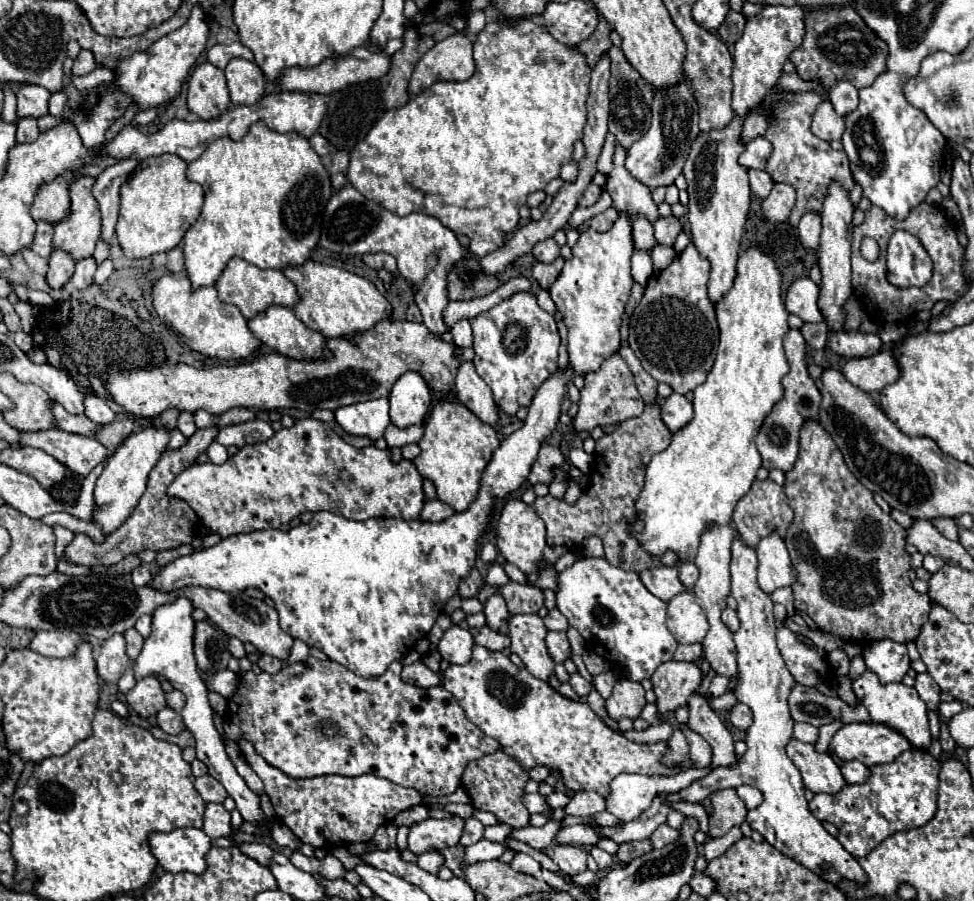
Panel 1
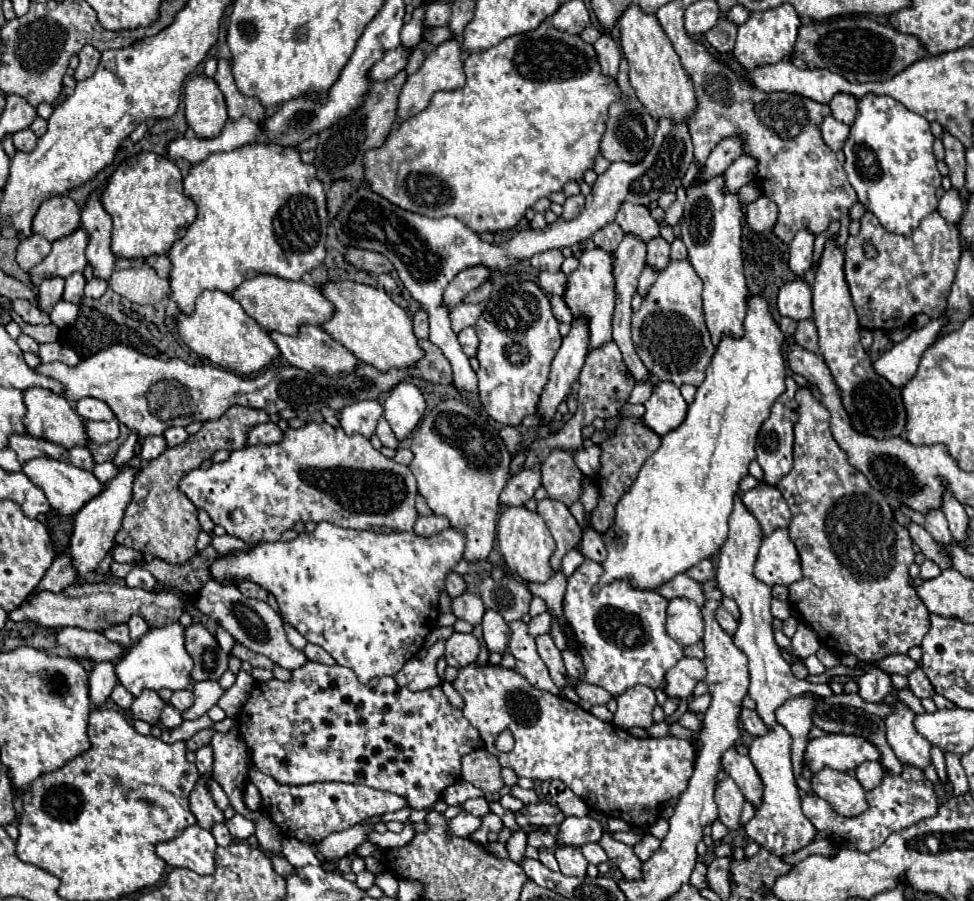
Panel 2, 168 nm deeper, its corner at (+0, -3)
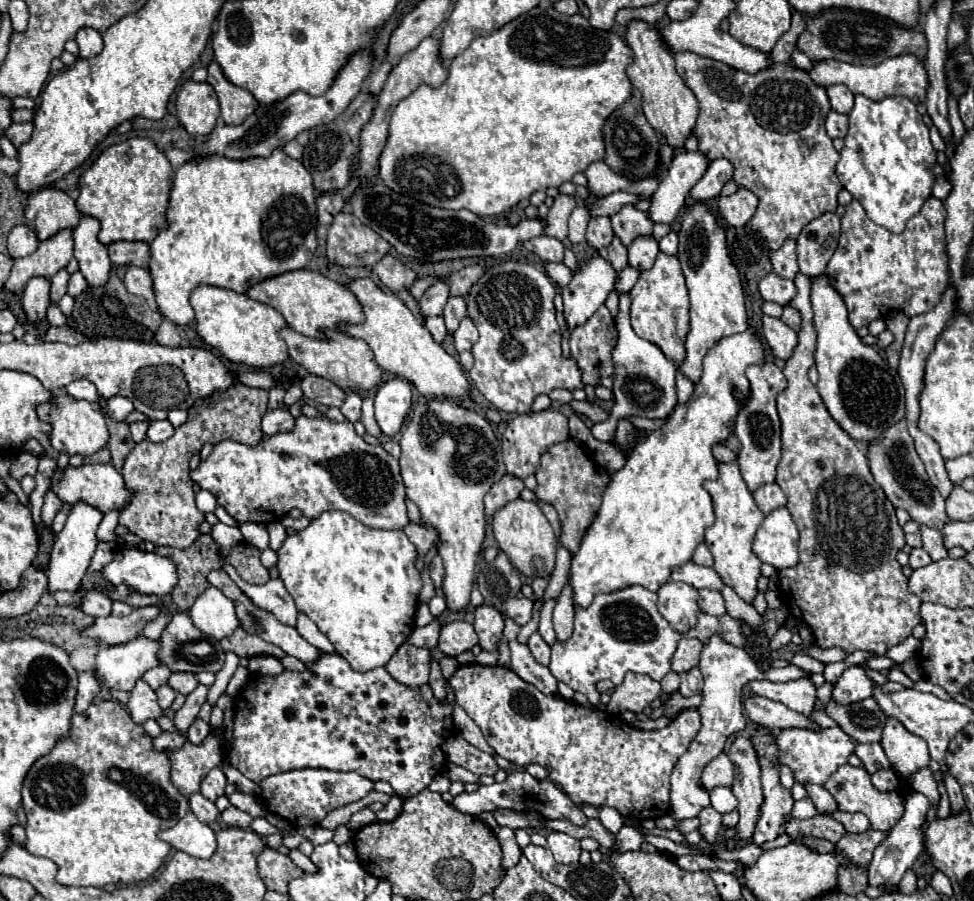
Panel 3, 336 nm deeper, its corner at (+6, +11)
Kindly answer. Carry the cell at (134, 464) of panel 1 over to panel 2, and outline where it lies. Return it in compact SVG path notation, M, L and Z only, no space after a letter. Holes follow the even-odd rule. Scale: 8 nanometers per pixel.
M129 466L121 468L117 472L117 476L105 484L103 492L99 496L95 496L93 500L89 500L75 514L75 528L73 528L73 534L71 534L69 552L71 552L71 558L73 558L73 564L75 564L75 570L77 570L79 578L93 572L99 566L99 562L107 556L107 552L111 550L115 534L121 530L125 510L127 510L129 502L133 500L133 482L135 482L137 472L139 472L137 468L129 468Z

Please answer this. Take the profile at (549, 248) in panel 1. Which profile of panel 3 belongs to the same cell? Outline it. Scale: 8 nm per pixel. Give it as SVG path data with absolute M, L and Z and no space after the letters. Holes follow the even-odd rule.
M545 234L537 236L537 238L531 238L531 240L525 240L523 246L531 252L535 252L541 260L545 262L563 262L563 252L565 252L565 246L557 240L557 238L549 238Z

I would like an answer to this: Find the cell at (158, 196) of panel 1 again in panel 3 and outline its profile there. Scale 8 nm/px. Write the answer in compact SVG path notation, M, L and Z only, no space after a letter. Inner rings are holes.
M129 138L121 144L113 144L101 152L101 156L93 162L89 170L85 170L79 178L79 198L75 206L81 214L93 216L99 220L99 242L113 244L119 240L127 242L151 242L163 228L167 228L165 210L169 206L169 178L171 178L171 164L161 150L149 138Z

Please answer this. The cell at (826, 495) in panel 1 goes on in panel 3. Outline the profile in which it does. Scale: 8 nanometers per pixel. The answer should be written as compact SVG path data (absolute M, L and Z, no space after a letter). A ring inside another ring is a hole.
M795 276L797 294L787 304L801 314L801 330L797 332L799 342L787 358L783 374L787 388L777 396L777 412L781 418L781 460L777 466L777 484L787 494L787 510L791 512L799 528L799 564L795 568L779 570L779 598L791 610L793 618L811 628L815 644L819 648L839 646L847 654L855 650L867 650L873 656L883 656L891 646L901 644L911 630L921 624L919 606L921 600L909 592L907 578L897 562L897 552L905 546L905 536L895 518L895 508L885 500L881 486L869 472L867 456L847 432L831 418L817 388L809 382L809 368L815 358L815 328L811 310L811 276Z

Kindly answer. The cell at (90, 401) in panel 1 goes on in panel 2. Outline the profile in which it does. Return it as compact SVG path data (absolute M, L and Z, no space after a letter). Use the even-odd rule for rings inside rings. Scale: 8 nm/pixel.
M81 398L77 402L77 414L87 420L113 420L115 418L111 408L103 400L97 400L97 398Z

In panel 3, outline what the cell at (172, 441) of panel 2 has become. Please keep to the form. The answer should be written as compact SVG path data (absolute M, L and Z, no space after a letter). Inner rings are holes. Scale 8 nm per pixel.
M161 420L161 422L151 422L149 430L147 430L147 440L151 442L165 442L167 438L171 438L175 432L175 428L169 424L169 420Z

